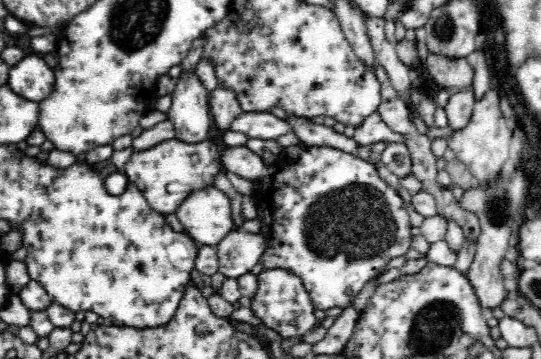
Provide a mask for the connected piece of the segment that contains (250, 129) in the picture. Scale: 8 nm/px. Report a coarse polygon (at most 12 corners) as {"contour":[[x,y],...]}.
{"contour":[[244,112],[231,130],[276,139],[292,129],[270,112]]}

